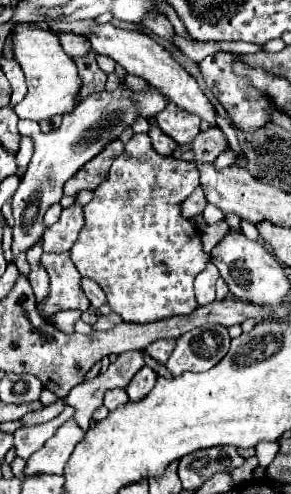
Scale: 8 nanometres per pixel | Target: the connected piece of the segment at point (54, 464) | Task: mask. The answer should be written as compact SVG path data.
M69 418L53 438L45 442L41 450L37 450L25 468L25 476L35 474L63 474L65 464L73 452L73 448L83 440L83 430L75 426L75 420Z

